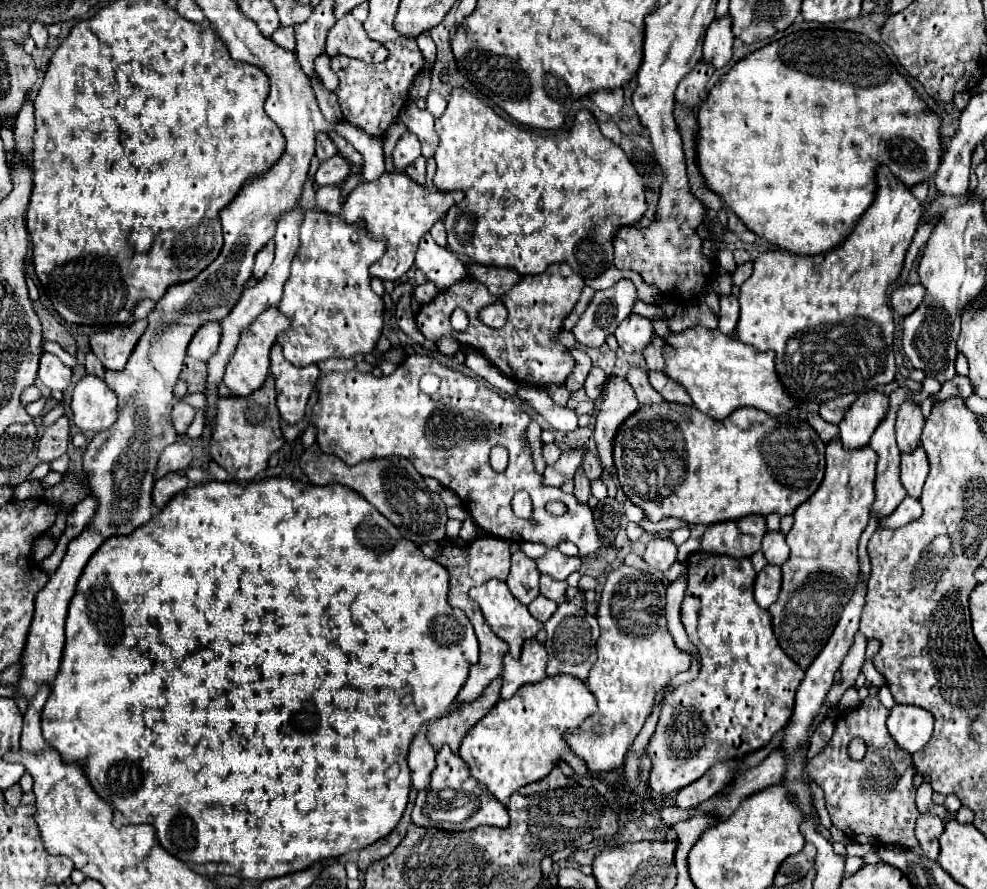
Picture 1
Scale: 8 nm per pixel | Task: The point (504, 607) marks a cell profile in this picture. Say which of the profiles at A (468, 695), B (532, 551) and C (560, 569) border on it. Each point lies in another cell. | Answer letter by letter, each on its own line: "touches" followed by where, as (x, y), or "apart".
A: touches (488, 624)
B: apart
C: apart

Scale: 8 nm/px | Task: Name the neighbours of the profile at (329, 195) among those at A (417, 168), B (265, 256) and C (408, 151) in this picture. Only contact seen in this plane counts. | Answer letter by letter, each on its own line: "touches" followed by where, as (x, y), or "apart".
A: apart
B: apart
C: apart

